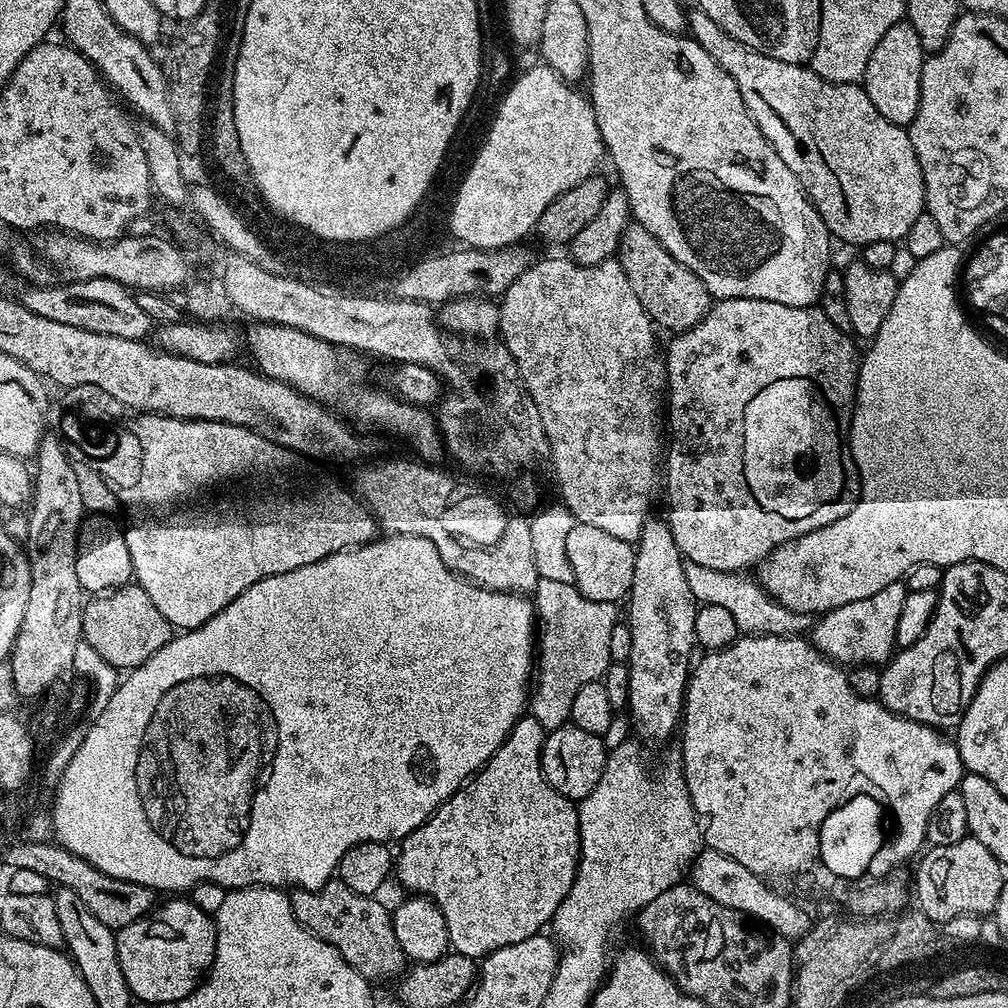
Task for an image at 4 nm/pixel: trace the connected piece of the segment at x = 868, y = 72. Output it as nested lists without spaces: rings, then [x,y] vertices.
[[[907,19],[899,20],[886,34],[882,34],[882,42],[874,46],[874,54],[870,54],[870,62],[866,62],[862,87],[874,102],[874,110],[886,118],[886,122],[907,126],[914,122],[914,114],[918,114],[918,102],[922,94],[922,66],[926,53],[918,38],[918,30],[908,23]]]

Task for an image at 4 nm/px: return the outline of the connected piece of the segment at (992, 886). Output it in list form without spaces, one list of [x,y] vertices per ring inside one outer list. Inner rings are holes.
[[[968,834],[964,840],[955,842],[954,845],[929,847],[923,853],[924,857],[920,860],[920,865],[916,868],[916,884],[914,880],[914,900],[917,900],[919,911],[924,912],[926,918],[942,925],[950,918],[955,916],[979,916],[981,918],[995,913],[998,894],[1006,882],[1006,876],[1003,876],[1002,865],[996,861],[994,854],[982,846]]]

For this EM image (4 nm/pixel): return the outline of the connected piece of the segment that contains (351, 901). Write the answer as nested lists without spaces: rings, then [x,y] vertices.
[[[339,878],[329,880],[317,892],[296,888],[291,897],[294,918],[298,918],[302,927],[324,944],[334,946],[334,950],[338,950],[338,954],[342,954],[350,967],[362,974],[362,978],[370,982],[395,981],[405,971],[406,957],[402,946],[398,946],[398,938],[394,938],[392,912],[380,898],[354,894],[354,890]]]

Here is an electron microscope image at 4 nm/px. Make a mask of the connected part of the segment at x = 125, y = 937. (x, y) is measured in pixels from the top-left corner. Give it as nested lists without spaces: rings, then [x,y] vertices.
[[[168,898],[159,906],[152,909],[147,916],[142,917],[138,922],[130,922],[130,926],[119,929],[116,932],[116,949],[118,950],[118,963],[122,966],[122,975],[126,978],[126,986],[130,986],[133,997],[137,1001],[145,1000],[148,1004],[156,1004],[163,1006],[166,1002],[178,1002],[185,1000],[189,994],[199,986],[201,980],[204,979],[209,968],[212,967],[212,959],[216,957],[216,922],[213,917],[207,916],[202,910],[198,910],[198,906],[192,904],[188,898]]]

